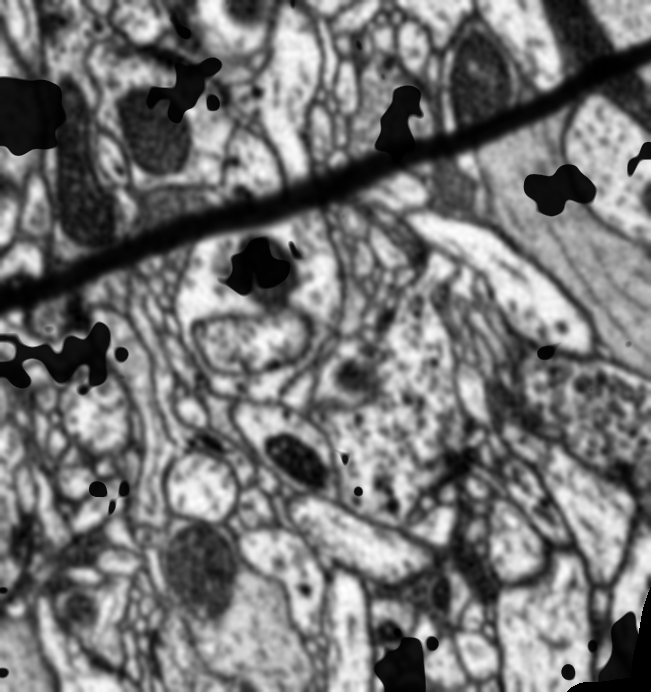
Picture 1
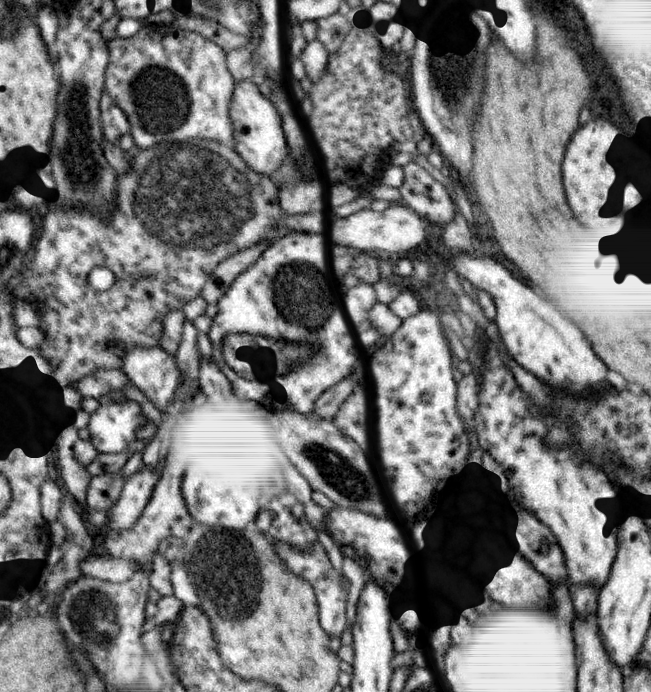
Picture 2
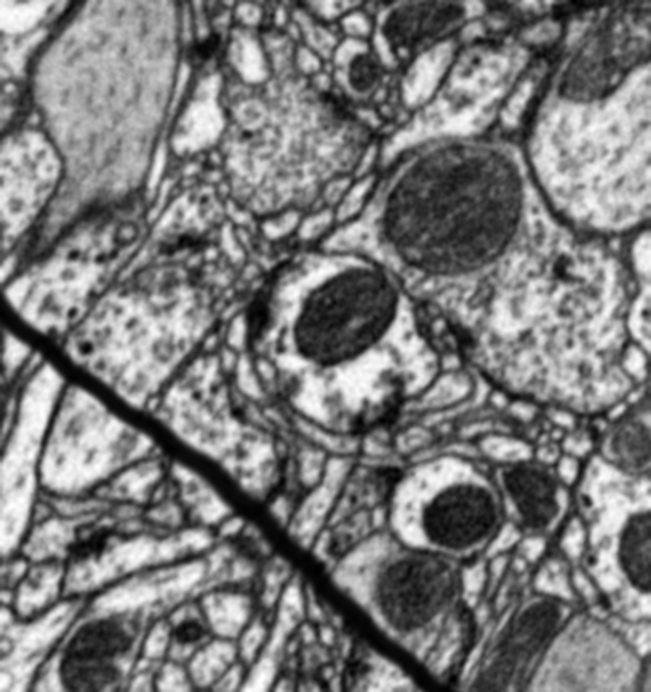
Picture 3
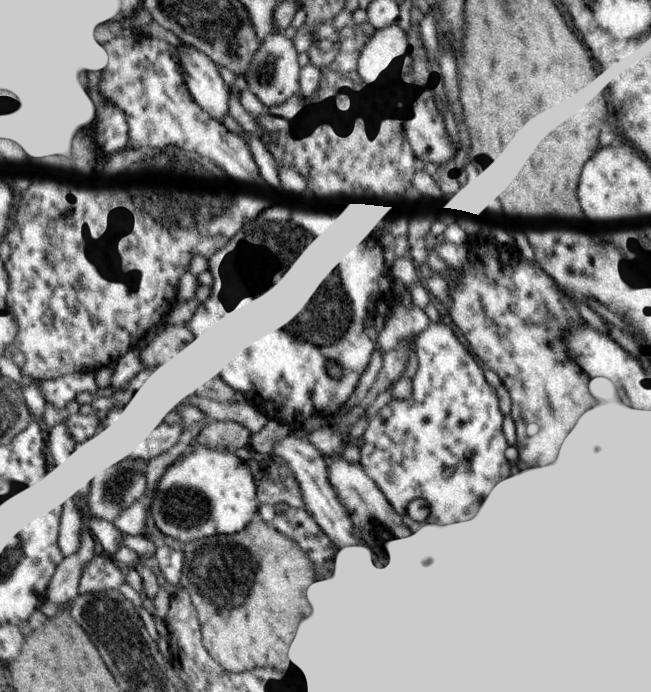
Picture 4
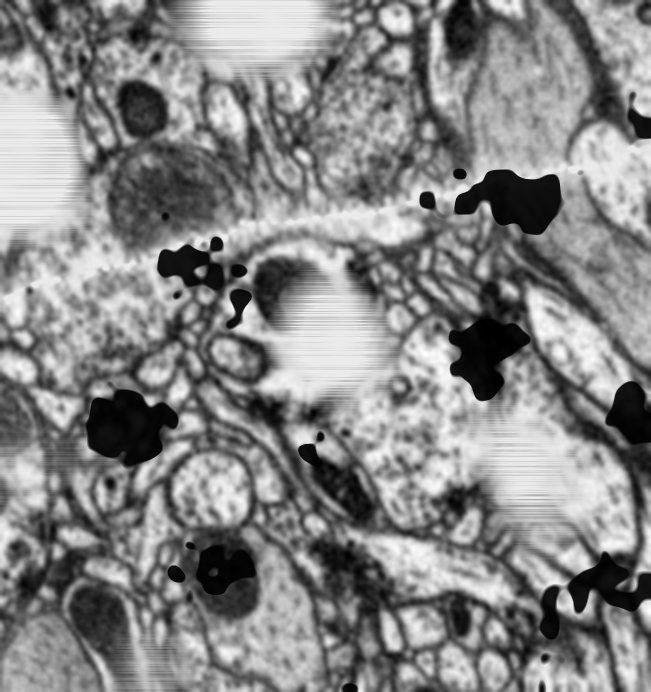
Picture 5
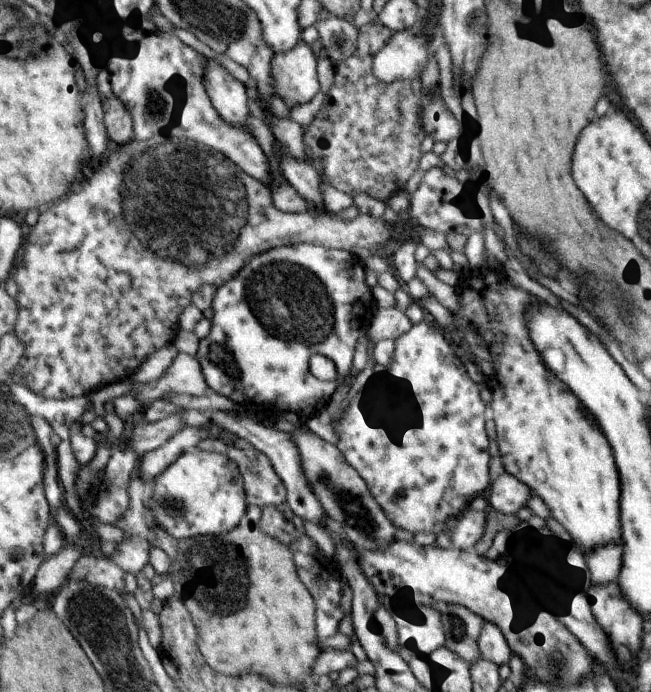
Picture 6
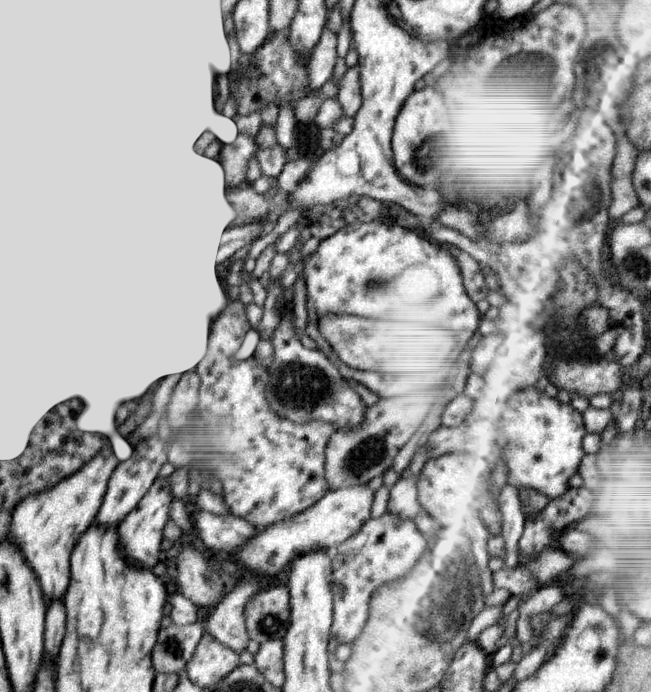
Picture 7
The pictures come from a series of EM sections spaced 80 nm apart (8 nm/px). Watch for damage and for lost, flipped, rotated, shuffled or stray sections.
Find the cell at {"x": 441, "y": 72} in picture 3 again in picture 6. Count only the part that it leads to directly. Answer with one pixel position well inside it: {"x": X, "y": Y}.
{"x": 231, "y": 98}

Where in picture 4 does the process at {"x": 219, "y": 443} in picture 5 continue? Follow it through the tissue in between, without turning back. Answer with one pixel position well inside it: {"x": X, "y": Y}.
{"x": 278, "y": 486}

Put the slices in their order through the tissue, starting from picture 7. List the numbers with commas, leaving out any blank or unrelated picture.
7, 1, 2, 5, 6, 4, 3

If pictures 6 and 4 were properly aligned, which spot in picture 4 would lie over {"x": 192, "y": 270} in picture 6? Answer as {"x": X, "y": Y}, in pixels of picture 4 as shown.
{"x": 183, "y": 232}

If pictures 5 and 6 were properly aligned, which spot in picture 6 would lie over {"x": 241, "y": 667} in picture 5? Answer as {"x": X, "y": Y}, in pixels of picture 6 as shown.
{"x": 232, "y": 670}

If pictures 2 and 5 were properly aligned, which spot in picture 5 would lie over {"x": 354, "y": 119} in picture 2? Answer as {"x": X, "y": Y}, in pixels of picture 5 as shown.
{"x": 362, "y": 118}

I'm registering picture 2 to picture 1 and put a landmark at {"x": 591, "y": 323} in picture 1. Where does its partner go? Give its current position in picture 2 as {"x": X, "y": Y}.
{"x": 585, "y": 339}

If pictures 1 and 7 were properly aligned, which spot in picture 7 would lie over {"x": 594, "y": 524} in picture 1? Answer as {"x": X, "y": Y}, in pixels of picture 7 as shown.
{"x": 56, "y": 525}

